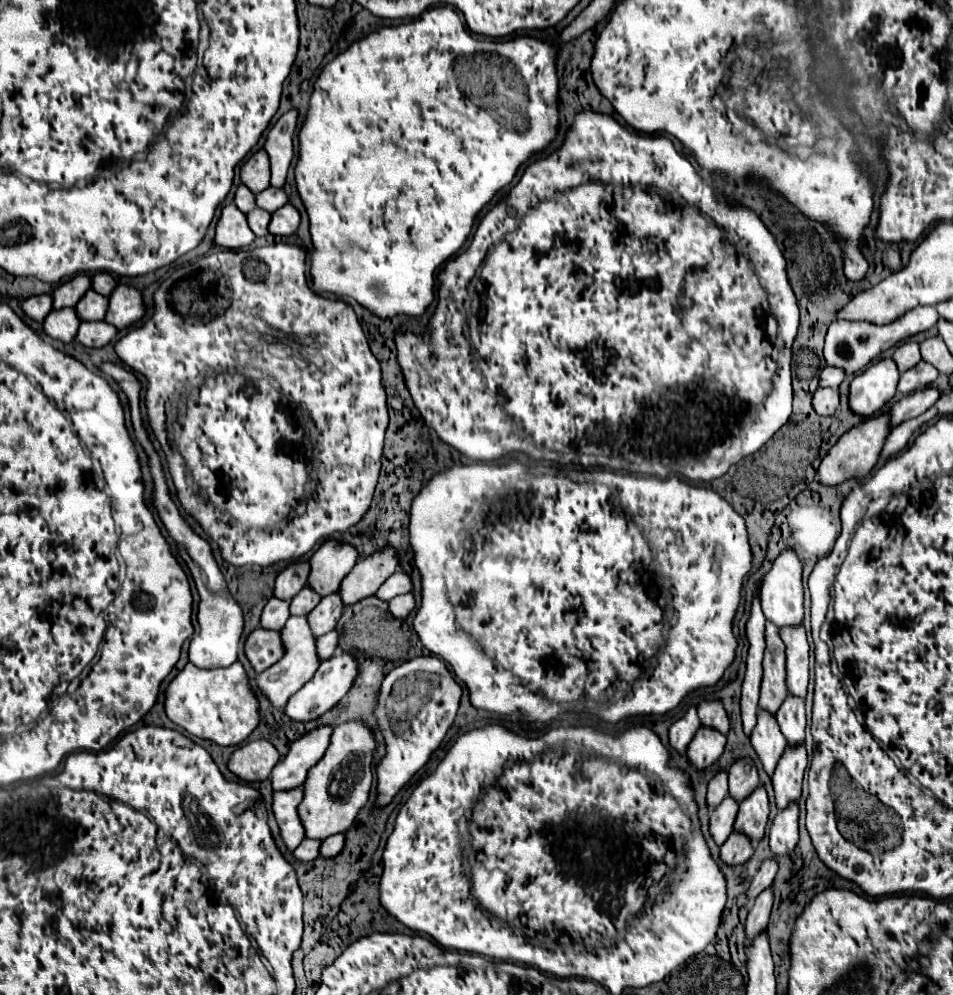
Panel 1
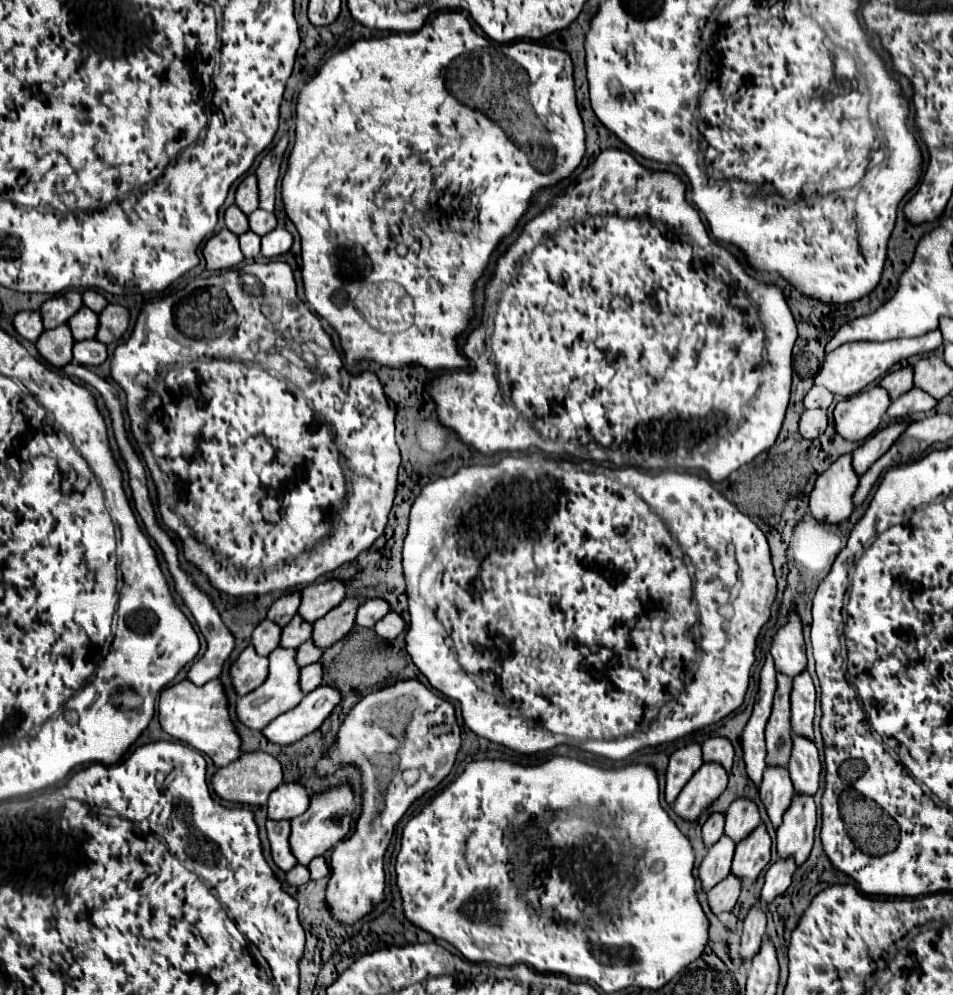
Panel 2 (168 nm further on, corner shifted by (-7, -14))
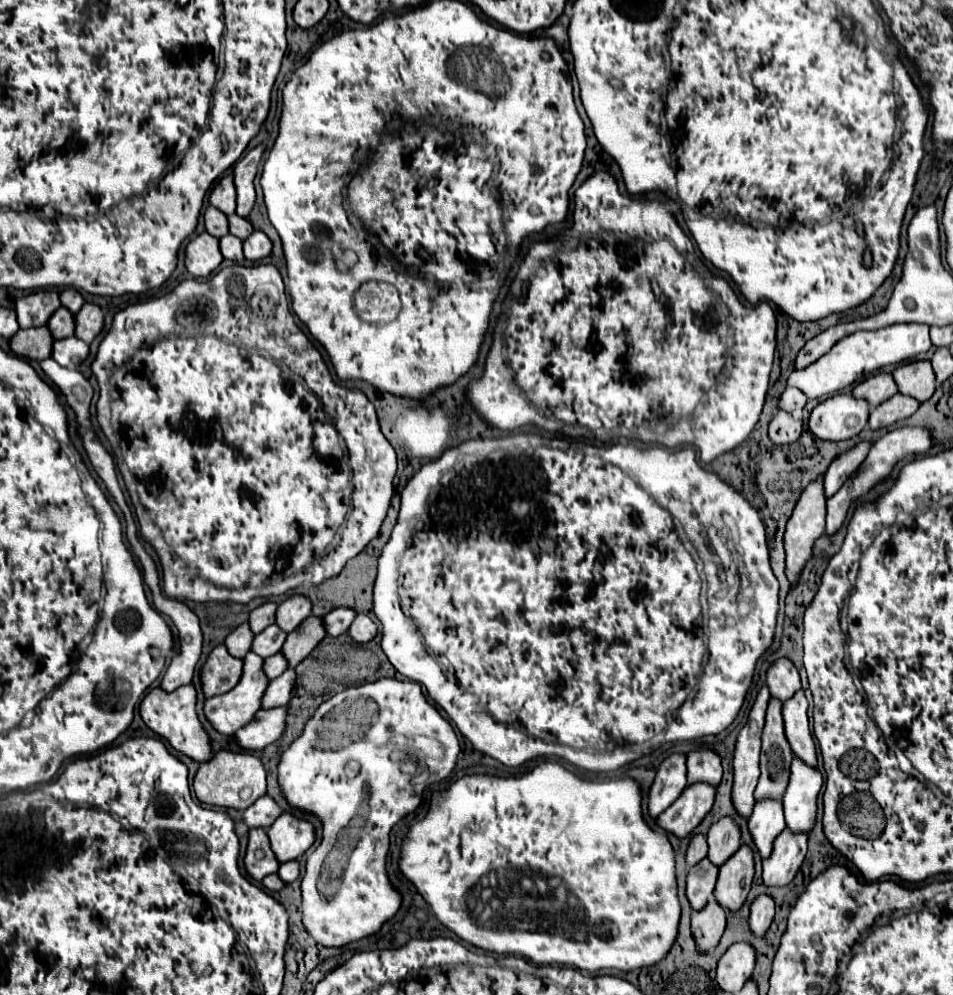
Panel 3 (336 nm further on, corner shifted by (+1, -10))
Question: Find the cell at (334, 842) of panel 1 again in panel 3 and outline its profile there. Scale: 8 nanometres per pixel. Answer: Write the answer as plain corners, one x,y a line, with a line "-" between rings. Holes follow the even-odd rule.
287,861
279,867
277,875
281,877
281,881
285,883
293,883
297,877
299,877
299,863
297,861

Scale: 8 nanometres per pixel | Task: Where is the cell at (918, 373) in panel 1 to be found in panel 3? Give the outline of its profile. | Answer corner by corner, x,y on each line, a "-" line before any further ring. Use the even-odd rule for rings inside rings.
893,395
891,399
883,401
879,407
875,407
869,413
869,421
867,425
871,429
883,429
889,427
897,421
903,421
907,417
911,417
919,407
919,401
911,399
911,397
903,397
903,395

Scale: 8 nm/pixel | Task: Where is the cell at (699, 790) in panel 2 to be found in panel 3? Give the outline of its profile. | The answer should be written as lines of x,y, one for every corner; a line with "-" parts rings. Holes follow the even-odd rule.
697,783
695,787
685,787
681,799
677,799
667,811
663,811
659,817
657,817
657,825
667,831
667,833
673,833
677,839
685,839
687,835
693,833
693,829
703,821
703,817
709,813
711,805
713,805
713,799
715,799
715,787
707,787
707,783

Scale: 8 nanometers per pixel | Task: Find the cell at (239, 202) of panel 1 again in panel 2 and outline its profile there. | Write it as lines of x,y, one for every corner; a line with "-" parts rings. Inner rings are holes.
231,205
225,211
225,225
227,229
235,231
237,235
243,235
245,231
249,231
249,217
237,205

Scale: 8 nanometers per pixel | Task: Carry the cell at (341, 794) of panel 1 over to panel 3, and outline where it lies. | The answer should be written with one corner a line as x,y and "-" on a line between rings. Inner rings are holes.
293,813
277,817
273,827
267,829
271,849
279,863
301,857
315,841
315,829
309,821
299,821

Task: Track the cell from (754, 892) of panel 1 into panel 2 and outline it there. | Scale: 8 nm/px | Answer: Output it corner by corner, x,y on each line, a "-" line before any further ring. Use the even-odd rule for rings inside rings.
753,905
743,921
741,933
741,957
745,963
749,963
753,955
759,951
759,943
763,937
765,937
765,911

